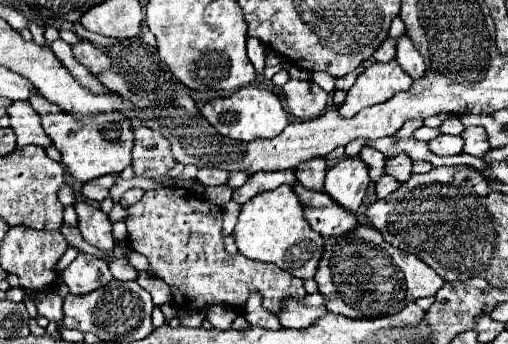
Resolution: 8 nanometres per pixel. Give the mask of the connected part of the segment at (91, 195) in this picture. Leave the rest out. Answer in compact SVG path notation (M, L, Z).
M108 175L108 177L102 177L102 179L94 179L90 183L84 183L82 189L80 189L80 193L86 199L90 199L90 201L102 201L102 199L108 197L108 191L114 185L114 181L116 181L116 175Z

